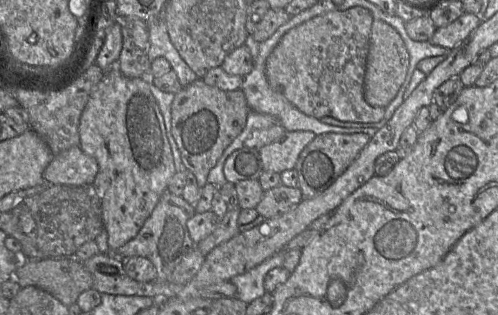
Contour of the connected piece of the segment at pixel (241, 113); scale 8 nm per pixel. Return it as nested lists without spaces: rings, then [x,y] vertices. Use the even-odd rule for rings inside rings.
[[[202,78],[175,94],[171,105],[172,135],[182,163],[194,175],[200,188],[207,184],[207,176],[224,150],[244,129],[249,112],[243,91],[224,91],[207,85]]]

